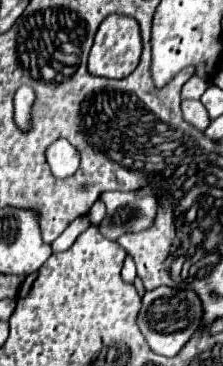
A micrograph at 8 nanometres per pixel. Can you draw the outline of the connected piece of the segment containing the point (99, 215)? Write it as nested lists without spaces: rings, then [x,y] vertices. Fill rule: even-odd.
[[[95,200],[95,204],[91,206],[91,210],[89,210],[87,216],[89,216],[91,224],[97,226],[97,224],[103,220],[103,216],[105,216],[105,206],[103,206],[103,202],[101,202],[101,200]]]

